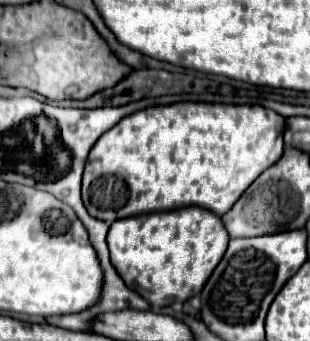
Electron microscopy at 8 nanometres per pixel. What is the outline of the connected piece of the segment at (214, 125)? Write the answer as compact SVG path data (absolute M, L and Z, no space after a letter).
M177 102L133 112L105 132L89 152L83 172L83 204L93 218L107 224L129 216L175 210L183 206L201 206L215 214L225 214L225 210L237 202L253 180L273 166L277 158L281 158L285 148L283 126L285 118L277 112L249 104Z

